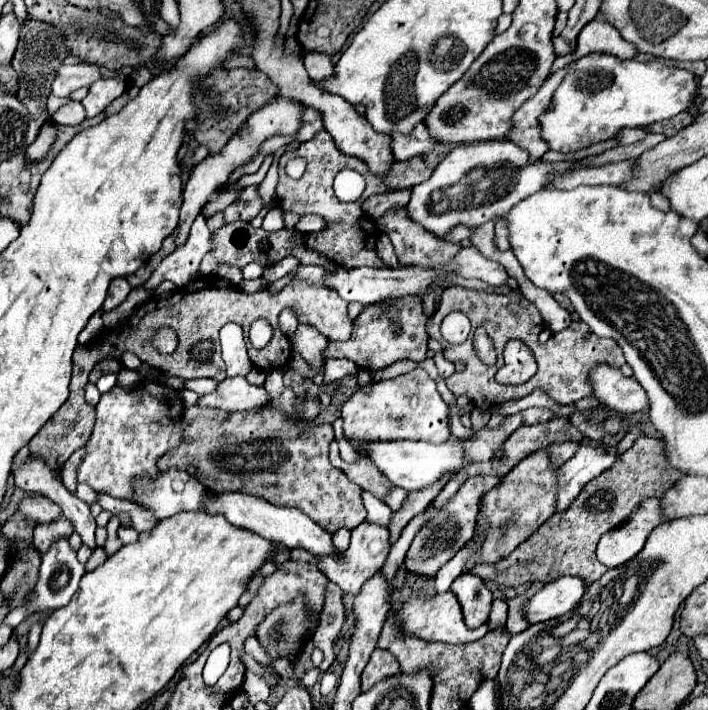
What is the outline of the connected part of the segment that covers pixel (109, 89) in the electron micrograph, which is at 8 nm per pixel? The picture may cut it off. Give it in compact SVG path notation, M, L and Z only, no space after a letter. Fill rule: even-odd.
M124 74L98 80L94 86L90 86L90 94L82 100L82 104L86 108L86 116L92 118L92 116L100 114L112 100L116 100L118 96L122 96L126 92L126 86L128 86L128 80Z

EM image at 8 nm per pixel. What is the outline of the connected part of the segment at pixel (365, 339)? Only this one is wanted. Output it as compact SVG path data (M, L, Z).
M402 296L386 304L370 304L364 306L364 310L354 320L352 338L346 342L330 340L322 354L324 358L348 358L366 370L378 370L402 358L420 362L426 358L426 350L428 350L426 320L428 314L422 308L420 296Z

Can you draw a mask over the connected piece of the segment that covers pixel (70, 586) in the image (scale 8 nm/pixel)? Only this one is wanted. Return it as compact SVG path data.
M62 536L58 540L52 542L52 546L48 548L46 554L42 554L42 566L40 566L40 578L38 584L34 588L34 592L30 594L30 608L16 608L14 612L10 612L2 621L3 624L16 628L28 614L40 612L40 610L58 610L62 606L66 606L70 602L70 598L74 596L74 592L78 590L78 582L84 574L84 564L78 562L76 558L76 550L70 546L68 538Z

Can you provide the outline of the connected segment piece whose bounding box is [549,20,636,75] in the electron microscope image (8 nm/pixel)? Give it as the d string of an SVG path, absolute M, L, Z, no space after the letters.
M592 20L588 22L580 34L578 34L578 48L574 54L567 56L557 56L550 74L564 68L572 61L590 54L590 52L604 52L604 54L614 54L618 58L634 58L636 56L636 48L626 42L616 30L614 26L606 24L604 20Z

